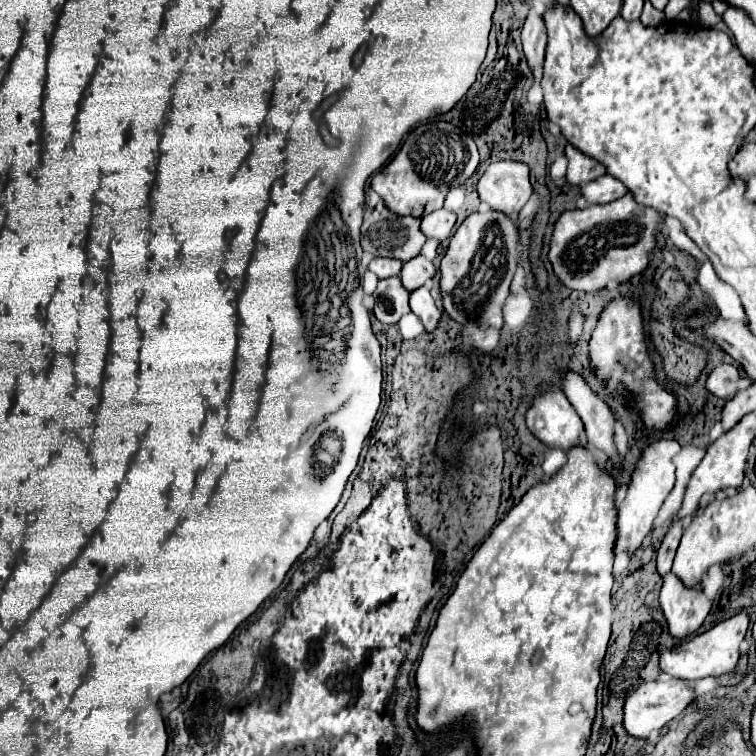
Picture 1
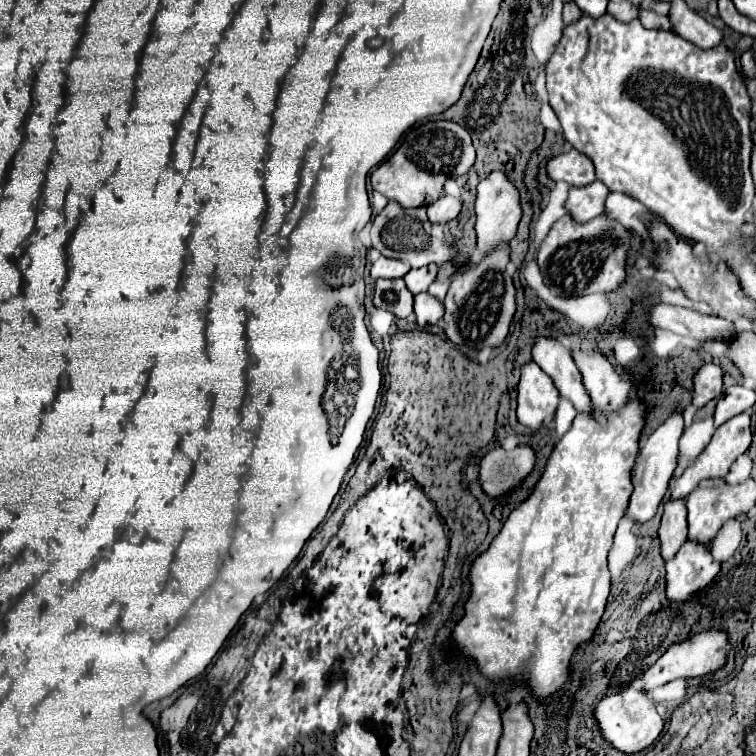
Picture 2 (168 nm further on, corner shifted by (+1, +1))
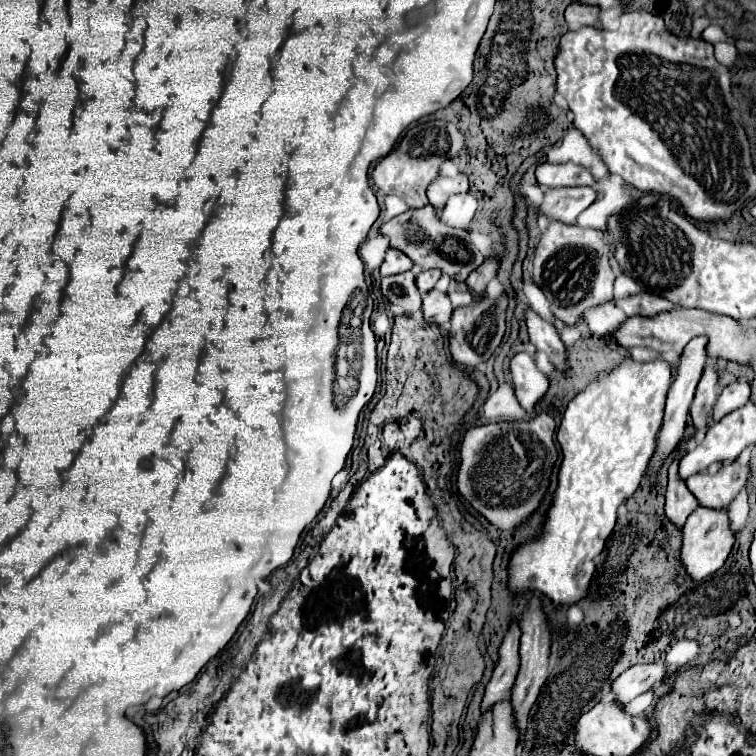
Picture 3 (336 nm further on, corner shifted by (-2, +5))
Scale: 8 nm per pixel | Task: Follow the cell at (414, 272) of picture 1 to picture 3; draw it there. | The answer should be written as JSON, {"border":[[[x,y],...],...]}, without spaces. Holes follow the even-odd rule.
{"border":[[[427,270],[427,272],[419,272],[417,274],[417,288],[419,292],[425,296],[427,292],[431,292],[439,280],[441,272],[439,270]]]}

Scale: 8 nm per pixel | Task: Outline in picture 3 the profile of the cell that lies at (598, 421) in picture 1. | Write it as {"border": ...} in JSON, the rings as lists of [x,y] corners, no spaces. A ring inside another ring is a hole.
{"border":[[[531,308],[525,310],[525,324],[527,324],[527,330],[529,330],[529,338],[531,342],[547,352],[551,364],[557,368],[557,370],[567,370],[567,354],[565,354],[565,348],[563,348],[563,342],[555,330],[553,324],[549,324],[547,320],[543,320],[539,314],[535,314]]]}

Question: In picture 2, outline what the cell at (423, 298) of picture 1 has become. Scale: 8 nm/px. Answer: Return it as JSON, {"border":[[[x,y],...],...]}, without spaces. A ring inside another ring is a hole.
{"border":[[[420,292],[414,296],[414,314],[418,318],[418,326],[426,328],[444,316],[444,306],[428,292]]]}

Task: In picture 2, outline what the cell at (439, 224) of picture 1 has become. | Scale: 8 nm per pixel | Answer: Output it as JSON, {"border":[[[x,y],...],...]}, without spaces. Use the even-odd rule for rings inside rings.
{"border":[[[442,196],[440,200],[436,200],[436,204],[428,206],[428,218],[432,224],[446,224],[446,222],[458,218],[460,206],[462,204],[456,198]]]}

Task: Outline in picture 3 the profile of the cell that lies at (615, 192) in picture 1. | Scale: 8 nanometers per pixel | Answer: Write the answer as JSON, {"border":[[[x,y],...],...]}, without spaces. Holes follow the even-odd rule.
{"border":[[[547,188],[543,204],[539,206],[539,214],[549,220],[557,220],[563,224],[575,224],[577,216],[593,204],[595,200],[593,188]]]}

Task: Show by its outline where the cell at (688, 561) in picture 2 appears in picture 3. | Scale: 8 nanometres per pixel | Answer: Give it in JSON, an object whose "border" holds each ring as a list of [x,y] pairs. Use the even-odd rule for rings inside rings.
{"border":[[[701,504],[691,512],[683,526],[683,550],[681,560],[687,568],[687,574],[693,576],[693,580],[703,580],[711,572],[719,570],[723,562],[727,560],[731,548],[735,544],[735,530],[731,528],[727,510],[715,510],[715,508],[703,508]]]}

